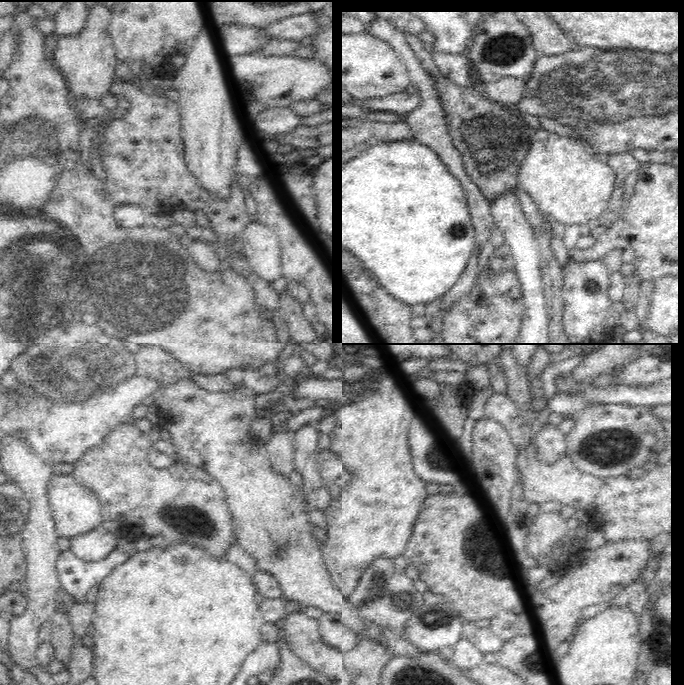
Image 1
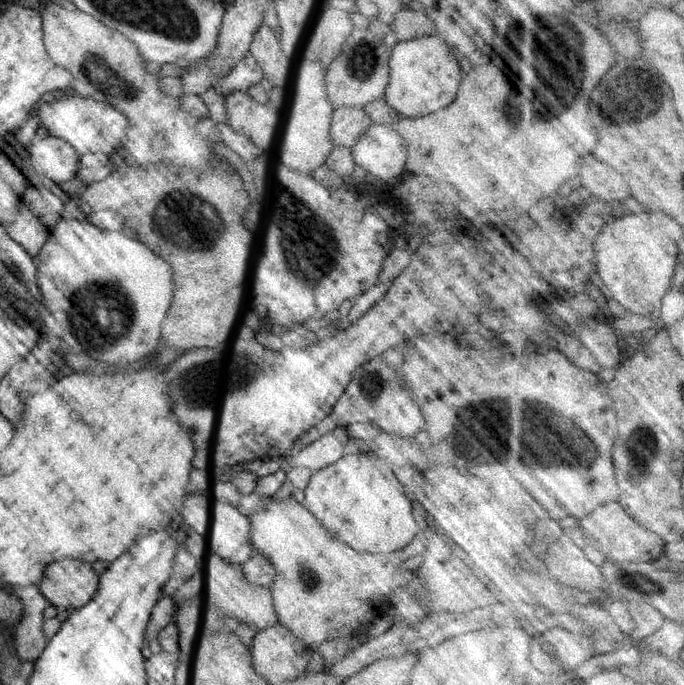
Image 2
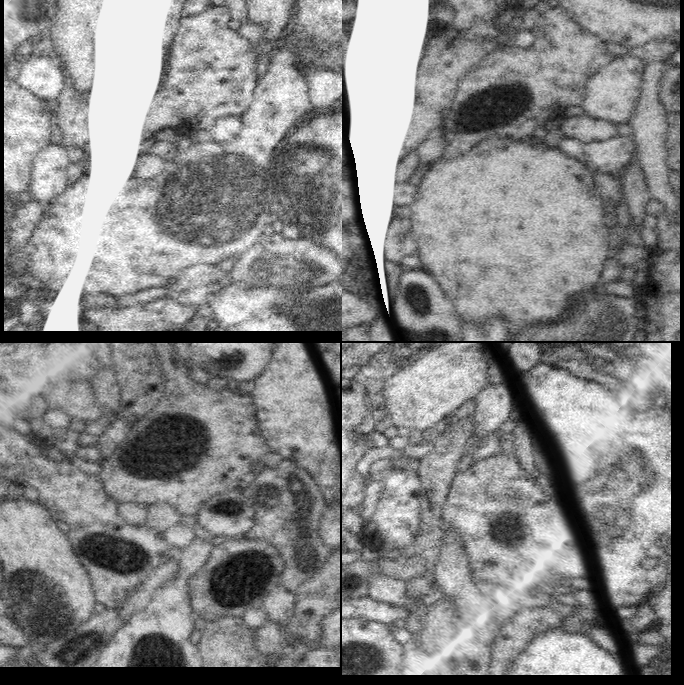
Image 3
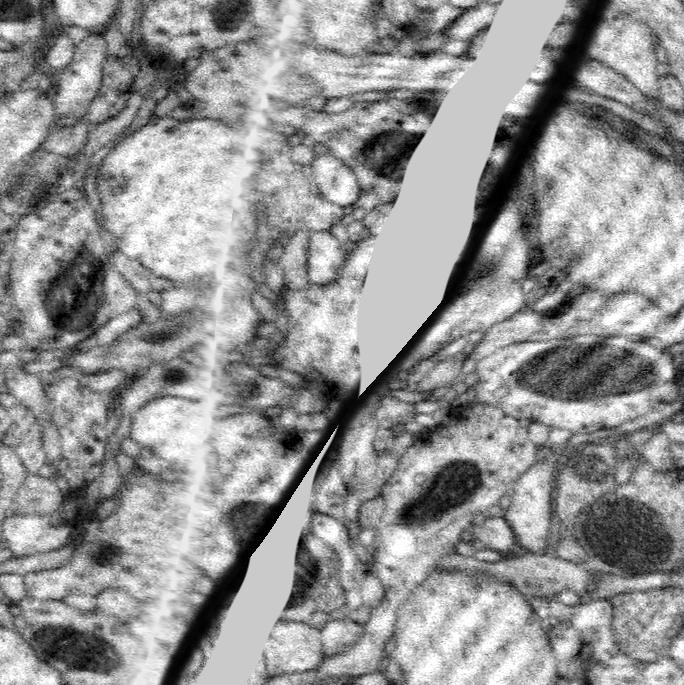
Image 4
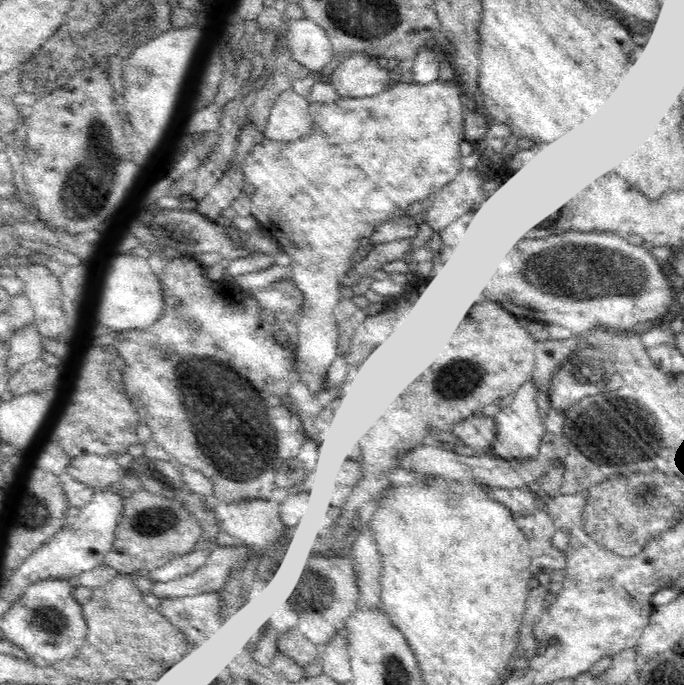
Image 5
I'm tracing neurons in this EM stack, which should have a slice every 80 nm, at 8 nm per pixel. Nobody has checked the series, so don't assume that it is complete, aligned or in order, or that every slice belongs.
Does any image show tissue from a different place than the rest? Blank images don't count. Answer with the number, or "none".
2

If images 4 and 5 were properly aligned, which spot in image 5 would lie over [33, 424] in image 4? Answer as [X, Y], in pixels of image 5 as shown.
[34, 309]

